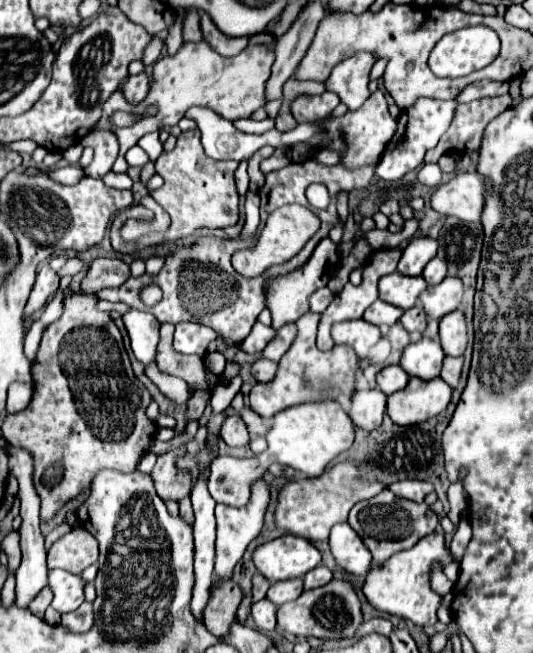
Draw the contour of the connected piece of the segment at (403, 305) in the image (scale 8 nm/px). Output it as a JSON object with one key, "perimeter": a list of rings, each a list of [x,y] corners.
{"perimeter":[[[395,271],[379,279],[379,299],[399,309],[411,309],[425,287],[427,283],[423,277],[407,277]]]}

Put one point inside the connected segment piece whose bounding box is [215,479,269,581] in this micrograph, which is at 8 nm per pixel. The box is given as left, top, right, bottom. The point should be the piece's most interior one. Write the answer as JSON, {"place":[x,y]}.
{"place":[236,526]}

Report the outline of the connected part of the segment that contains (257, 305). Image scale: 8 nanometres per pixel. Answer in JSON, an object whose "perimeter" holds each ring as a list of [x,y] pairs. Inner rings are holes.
{"perimeter":[[[241,233],[237,237],[199,237],[191,247],[175,249],[167,259],[163,269],[157,275],[143,273],[141,277],[129,277],[121,287],[101,289],[95,293],[99,299],[107,299],[111,303],[125,303],[131,309],[145,309],[159,323],[183,323],[183,321],[199,321],[203,325],[211,325],[219,337],[225,339],[229,347],[239,347],[251,325],[257,321],[257,315],[265,309],[265,281],[267,277],[243,277],[235,273],[231,265],[231,255],[253,243],[253,237],[245,239]],[[149,283],[157,283],[163,289],[163,299],[155,307],[145,307],[139,301],[139,289]]]}

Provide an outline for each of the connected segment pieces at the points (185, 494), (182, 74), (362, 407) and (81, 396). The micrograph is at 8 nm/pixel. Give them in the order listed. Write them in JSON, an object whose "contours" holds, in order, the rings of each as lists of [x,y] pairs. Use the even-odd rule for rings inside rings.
{"contours":[[[[185,445],[159,455],[151,475],[153,475],[159,497],[165,501],[177,501],[181,517],[189,521],[189,525],[193,525],[193,509],[191,509],[191,499],[189,499],[193,477],[189,469],[179,469],[175,465],[177,459],[183,455],[185,455]]],[[[259,33],[259,35],[253,35],[249,39],[249,47],[243,53],[239,53],[235,57],[221,57],[205,41],[183,43],[181,49],[177,51],[177,55],[165,55],[155,63],[153,85],[151,85],[151,91],[145,99],[145,107],[139,111],[139,115],[145,115],[145,109],[149,105],[157,105],[159,111],[153,117],[139,117],[139,121],[135,121],[135,125],[131,125],[131,127],[111,125],[111,113],[139,107],[139,105],[127,103],[121,89],[119,89],[103,105],[103,117],[95,127],[95,129],[109,129],[119,139],[121,151],[119,151],[119,157],[113,165],[113,171],[127,173],[127,169],[129,169],[129,163],[125,161],[127,149],[137,145],[137,141],[145,133],[159,131],[167,125],[177,125],[189,107],[195,107],[195,105],[197,107],[209,107],[229,121],[249,117],[255,109],[263,107],[265,105],[265,83],[269,79],[271,65],[275,61],[275,45],[277,45],[277,39],[273,35]]],[[[367,389],[367,391],[357,391],[353,395],[353,405],[349,411],[349,417],[353,423],[365,431],[379,429],[383,415],[385,415],[385,405],[387,405],[387,395],[381,393],[379,389]]],[[[73,295],[63,299],[63,315],[43,331],[39,353],[31,365],[31,403],[27,409],[15,415],[9,413],[1,427],[1,433],[9,445],[31,451],[35,459],[33,481],[41,497],[41,519],[51,519],[69,499],[81,495],[97,471],[135,471],[139,459],[149,451],[157,435],[157,425],[149,421],[145,413],[147,405],[151,403],[151,393],[133,375],[117,325],[111,321],[109,313],[97,311],[95,303],[95,295]]]]}

